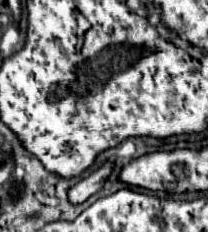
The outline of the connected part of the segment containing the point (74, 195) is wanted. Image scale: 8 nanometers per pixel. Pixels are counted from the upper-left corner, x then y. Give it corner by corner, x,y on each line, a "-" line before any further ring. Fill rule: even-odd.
109,162
109,164
105,164
103,168
99,168
97,172
93,172
91,176
83,178
81,182
77,182
77,184
69,190
69,202
71,202
71,204
83,204
87,198
91,198
93,194
97,194
97,192
103,188
107,176
111,174
111,168
113,168
113,164

